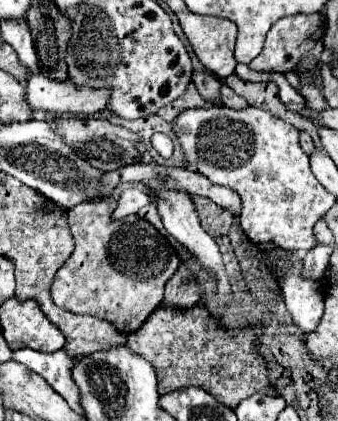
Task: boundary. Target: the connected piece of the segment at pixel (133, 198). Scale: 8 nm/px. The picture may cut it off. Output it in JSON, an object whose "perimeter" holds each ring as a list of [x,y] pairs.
{"perimeter":[[[131,187],[131,189],[125,189],[117,201],[117,207],[113,211],[113,219],[123,219],[131,213],[137,213],[141,207],[145,207],[147,203],[151,203],[153,197],[147,195],[145,191],[137,189],[137,187]]]}

